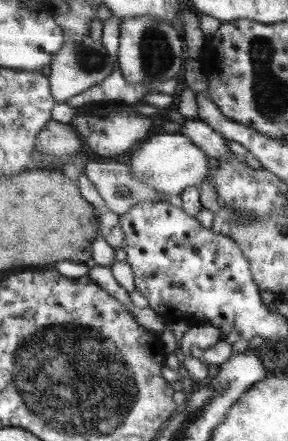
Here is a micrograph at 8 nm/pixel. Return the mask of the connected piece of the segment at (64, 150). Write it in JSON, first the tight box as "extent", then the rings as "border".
{"extent":[38,121,84,158],"border":[[[58,121],[47,123],[43,131],[38,135],[38,150],[40,154],[54,155],[56,158],[73,154],[78,155],[84,143],[77,137],[77,131],[73,131],[69,124]]]}

